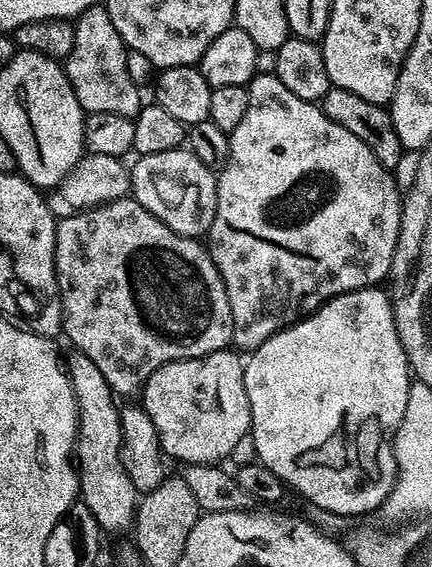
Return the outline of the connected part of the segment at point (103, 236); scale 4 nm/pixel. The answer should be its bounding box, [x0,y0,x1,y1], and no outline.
[56,196,232,399]

